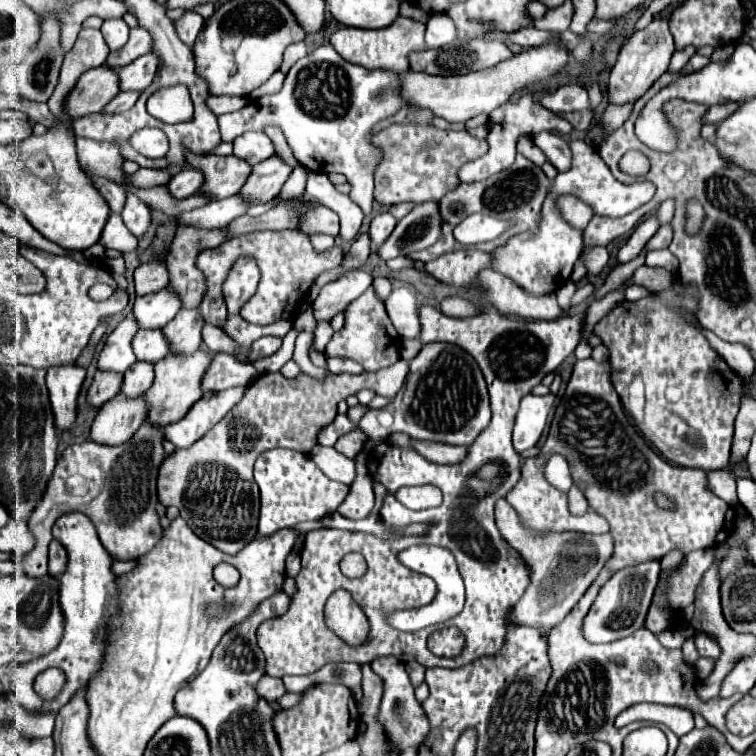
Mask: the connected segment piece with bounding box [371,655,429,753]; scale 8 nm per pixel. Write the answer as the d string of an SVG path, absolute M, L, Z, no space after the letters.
M389 655L389 657L377 657L371 663L371 667L383 679L383 701L381 701L379 721L385 727L393 747L399 749L399 753L403 753L407 747L417 749L423 743L423 737L429 733L429 721L427 721L427 715L423 713L421 703L415 699L413 685L409 681L409 675L407 675L403 663L397 657Z

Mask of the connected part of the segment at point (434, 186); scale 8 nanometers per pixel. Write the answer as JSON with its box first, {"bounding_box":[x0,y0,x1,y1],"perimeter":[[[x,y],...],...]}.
{"bounding_box":[372,112,487,207],"perimeter":[[[398,112],[396,116],[379,122],[372,129],[373,133],[379,131],[373,137],[373,145],[381,151],[381,161],[373,173],[373,195],[385,207],[405,201],[439,201],[447,191],[459,187],[459,169],[467,161],[473,161],[487,153],[487,141],[479,141],[467,131],[441,131],[433,125],[419,125],[406,119],[407,117],[403,121],[403,115]]]}

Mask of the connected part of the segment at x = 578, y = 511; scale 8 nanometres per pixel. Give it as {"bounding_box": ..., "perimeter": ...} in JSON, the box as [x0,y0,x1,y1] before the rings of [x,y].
{"bounding_box":[567,487,589,515],"perimeter":[[[571,487],[569,489],[569,493],[567,493],[567,497],[569,497],[569,511],[571,511],[571,515],[583,515],[583,513],[587,513],[589,511],[589,505],[587,505],[587,499],[583,497],[583,493],[579,491],[579,487]]]}

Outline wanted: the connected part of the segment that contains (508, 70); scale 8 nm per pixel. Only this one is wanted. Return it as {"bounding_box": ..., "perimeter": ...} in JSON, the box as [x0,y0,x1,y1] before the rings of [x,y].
{"bounding_box":[399,41,567,123],"perimeter":[[[549,41],[543,47],[527,49],[491,69],[467,73],[467,75],[427,75],[427,73],[415,73],[409,71],[405,75],[399,75],[401,79],[401,101],[407,103],[413,109],[429,109],[433,117],[441,117],[449,123],[467,121],[479,113],[491,113],[495,107],[503,105],[503,101],[509,101],[517,91],[525,89],[529,83],[537,79],[545,79],[559,71],[567,63],[567,49],[559,47],[557,41]]]}

